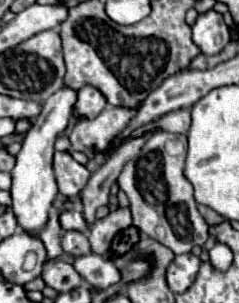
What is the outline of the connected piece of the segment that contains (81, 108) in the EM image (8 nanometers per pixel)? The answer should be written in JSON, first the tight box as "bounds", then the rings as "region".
{"bounds":[74,86,104,118],"region":[[[84,86],[78,90],[78,98],[74,104],[74,114],[78,118],[96,118],[104,110],[104,96],[94,86]]]}

